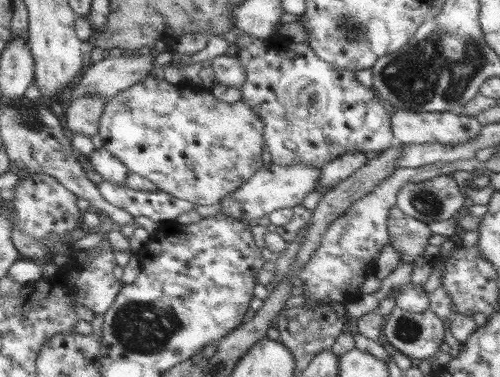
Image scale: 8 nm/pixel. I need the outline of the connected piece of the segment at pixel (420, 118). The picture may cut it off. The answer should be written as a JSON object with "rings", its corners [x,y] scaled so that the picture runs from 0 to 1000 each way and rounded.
{"rings":[[[786,284],[774,289],[782,305],[782,353],[786,374],[794,385],[826,379],[826,385],[850,385],[850,379],[874,379],[894,390],[934,390],[942,385],[958,347],[966,342],[966,326],[938,305],[906,305],[906,300],[826,300],[826,294],[790,294]]]}

